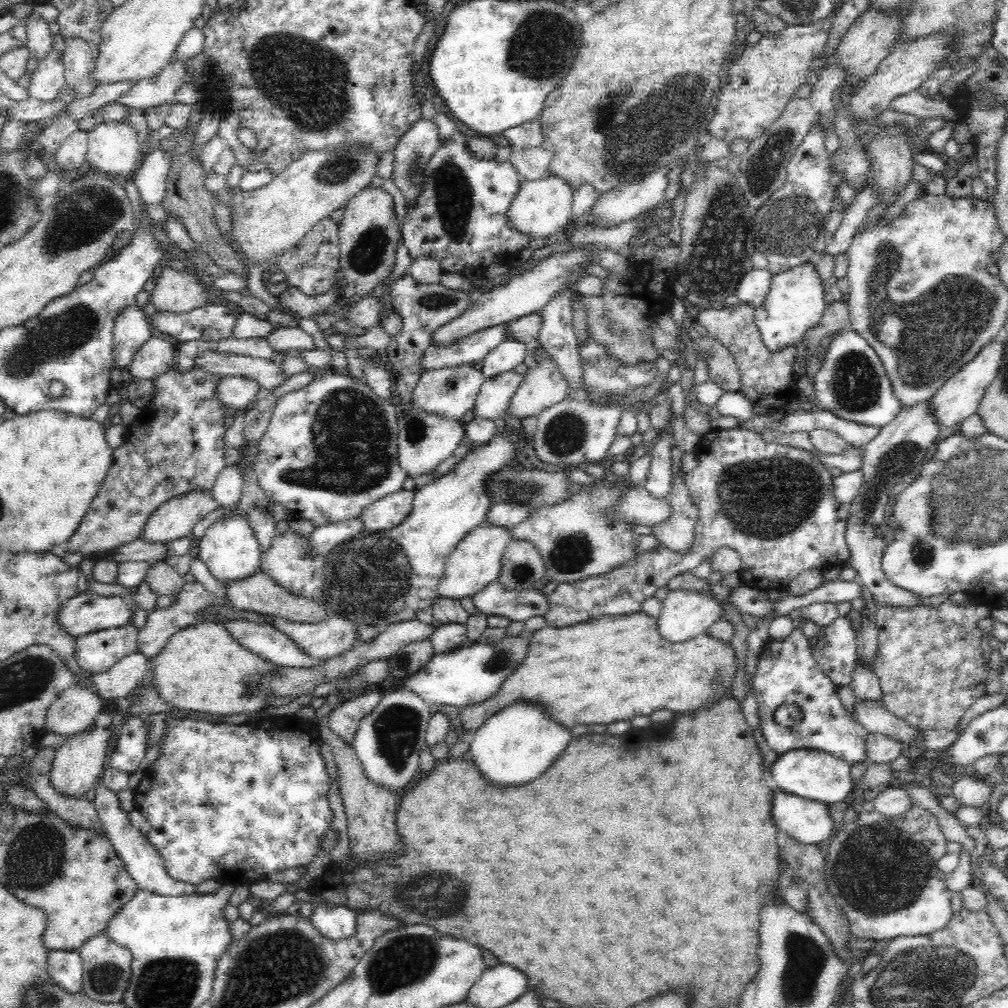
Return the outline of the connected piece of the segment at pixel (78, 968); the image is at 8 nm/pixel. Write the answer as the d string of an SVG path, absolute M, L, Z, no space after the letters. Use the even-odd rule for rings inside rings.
M50 950L47 973L60 988L78 992L82 988L83 963L78 951Z

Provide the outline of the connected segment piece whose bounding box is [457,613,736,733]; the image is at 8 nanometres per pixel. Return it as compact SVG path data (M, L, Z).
M646 614L626 616L601 616L583 623L562 628L546 625L529 634L530 646L527 655L501 688L490 699L470 707L458 708L460 724L472 733L494 716L500 709L513 702L540 700L548 708L548 716L558 724L572 729L578 724L610 724L628 721L634 716L648 716L654 710L668 708L672 712L692 712L701 707L710 707L731 689L736 674L736 657L728 641L716 640L706 632L683 643L672 644L664 640L656 629L656 620Z

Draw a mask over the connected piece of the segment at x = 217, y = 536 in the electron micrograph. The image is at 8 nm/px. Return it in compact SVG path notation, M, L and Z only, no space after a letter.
M245 517L219 518L205 531L206 535L199 542L199 559L206 564L212 577L220 583L220 586L228 585L230 581L238 581L260 572L263 554L259 548L259 542L255 538L249 521Z

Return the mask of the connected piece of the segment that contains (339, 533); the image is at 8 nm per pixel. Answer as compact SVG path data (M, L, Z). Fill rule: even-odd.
M358 518L314 527L309 537L311 553L318 557L326 557L338 544L352 539L360 531L362 521Z

